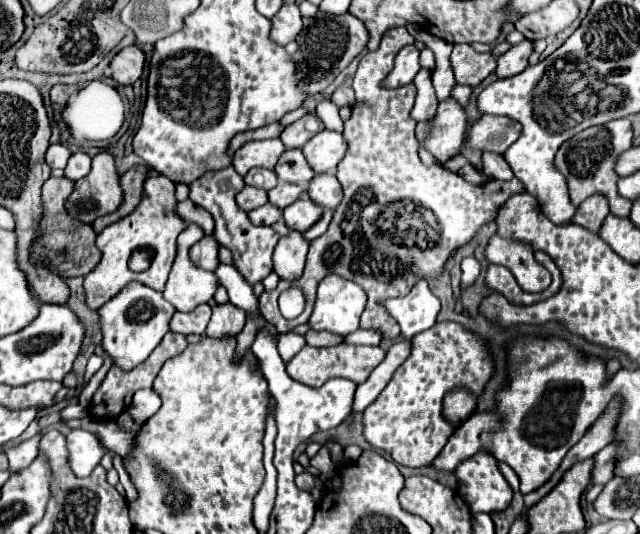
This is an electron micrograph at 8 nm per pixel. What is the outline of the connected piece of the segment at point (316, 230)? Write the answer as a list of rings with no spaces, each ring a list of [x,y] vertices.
[[[325,208],[321,219],[303,234],[305,239],[310,242],[325,233],[333,218],[333,214],[334,210],[328,210],[327,208]]]

